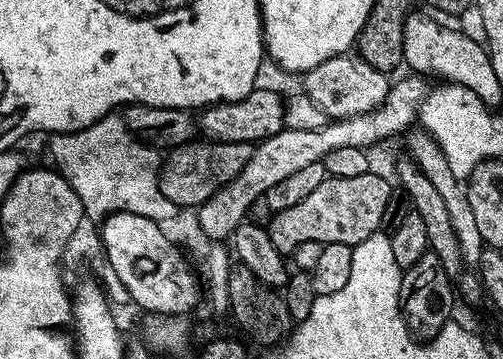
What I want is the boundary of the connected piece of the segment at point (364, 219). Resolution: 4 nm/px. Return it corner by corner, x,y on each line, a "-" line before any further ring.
372,171
349,179
326,177
321,187
315,188
313,195
301,199
301,203
296,203
294,207
285,207
285,211
274,214
266,226
273,247
284,255
294,254
301,243
309,240
323,245
345,243
354,247
369,239
369,235
380,232
387,216
393,186
385,178
378,177
377,173

